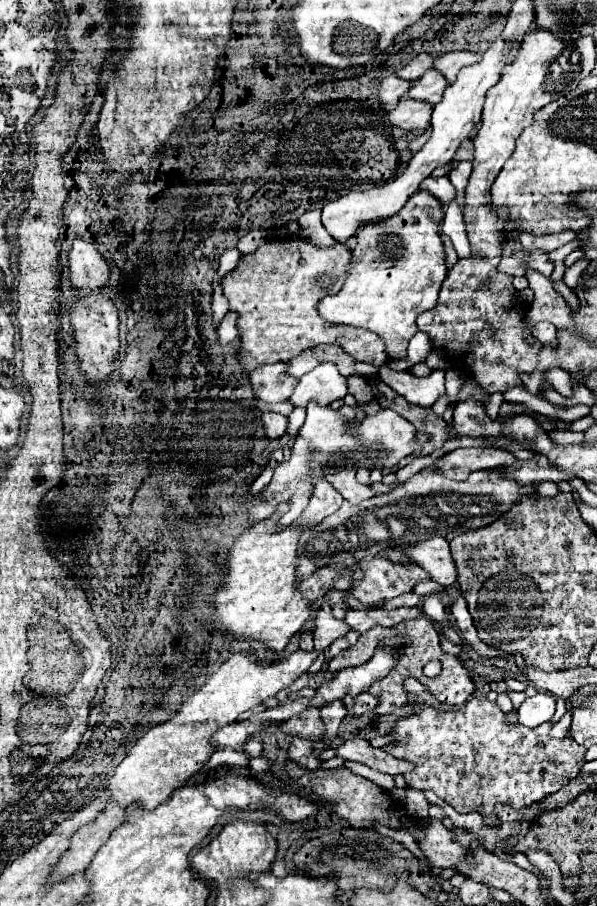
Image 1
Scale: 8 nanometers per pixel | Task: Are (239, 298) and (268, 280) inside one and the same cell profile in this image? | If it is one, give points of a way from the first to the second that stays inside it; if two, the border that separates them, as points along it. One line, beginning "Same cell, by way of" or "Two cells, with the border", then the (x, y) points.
Same cell, by way of (253, 289)

